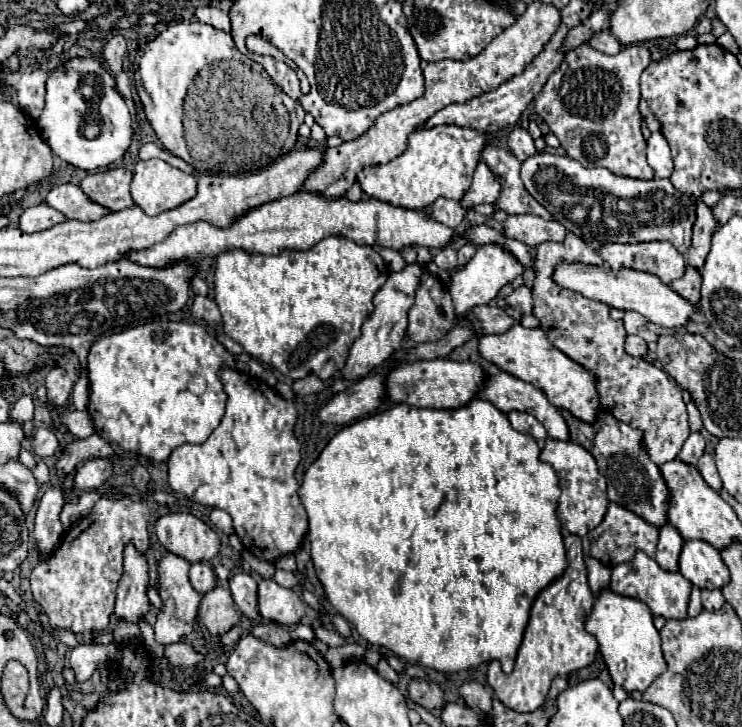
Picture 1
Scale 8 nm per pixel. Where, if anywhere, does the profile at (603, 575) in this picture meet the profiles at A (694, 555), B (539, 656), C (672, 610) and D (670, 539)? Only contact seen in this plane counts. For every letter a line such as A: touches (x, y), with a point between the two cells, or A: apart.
A: apart
B: touches (587, 578)
C: touches (610, 577)
D: apart

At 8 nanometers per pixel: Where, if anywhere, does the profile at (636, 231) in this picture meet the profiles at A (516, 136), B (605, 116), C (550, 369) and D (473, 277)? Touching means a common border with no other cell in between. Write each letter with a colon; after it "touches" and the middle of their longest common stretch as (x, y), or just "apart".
A: touches (529, 155)
B: touches (608, 169)
C: apart
D: apart

